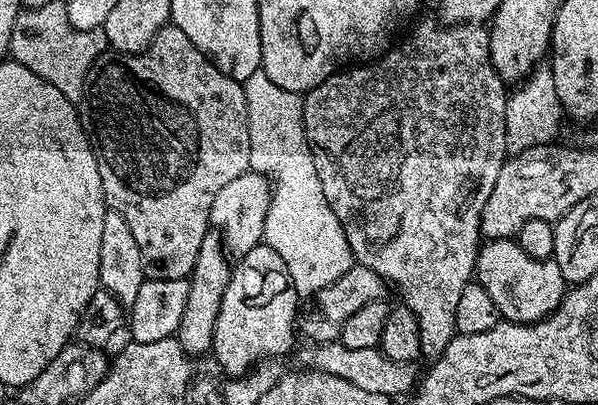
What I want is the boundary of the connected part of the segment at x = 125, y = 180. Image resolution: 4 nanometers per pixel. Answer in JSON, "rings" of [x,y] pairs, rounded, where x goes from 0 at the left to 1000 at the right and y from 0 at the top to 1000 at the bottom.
{"rings":[[[281,62],[266,74],[253,109],[227,136],[197,131],[166,136],[142,190],[139,242],[130,257],[129,272],[132,294],[139,304],[139,323],[152,360],[152,375],[162,398],[162,427],[169,427],[172,491],[184,519],[202,526],[202,536],[209,536],[209,556],[216,556],[222,588],[229,595],[229,615],[236,615],[236,654],[241,681],[247,689],[268,689],[269,694],[313,689],[329,654],[329,625],[336,625],[336,595],[343,595],[353,560],[356,486],[363,486],[366,469],[375,457],[383,457],[383,447],[408,432],[420,407],[413,242],[406,227],[406,205],[391,198],[390,190],[380,188],[370,170],[360,165],[348,138],[339,136],[303,72],[291,62]]]}

